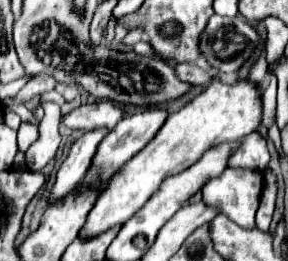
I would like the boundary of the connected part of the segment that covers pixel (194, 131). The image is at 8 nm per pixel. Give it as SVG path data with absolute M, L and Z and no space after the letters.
M247 79L239 81L237 85L211 81L211 85L189 105L167 117L145 151L139 151L129 163L121 167L121 171L117 171L117 175L113 175L113 179L109 179L107 187L101 191L93 209L89 211L87 221L79 231L79 239L87 241L115 225L123 225L159 189L163 179L185 171L211 147L237 141L241 135L249 135L253 131L259 131L262 136L268 134L268 129L261 125L261 91Z

